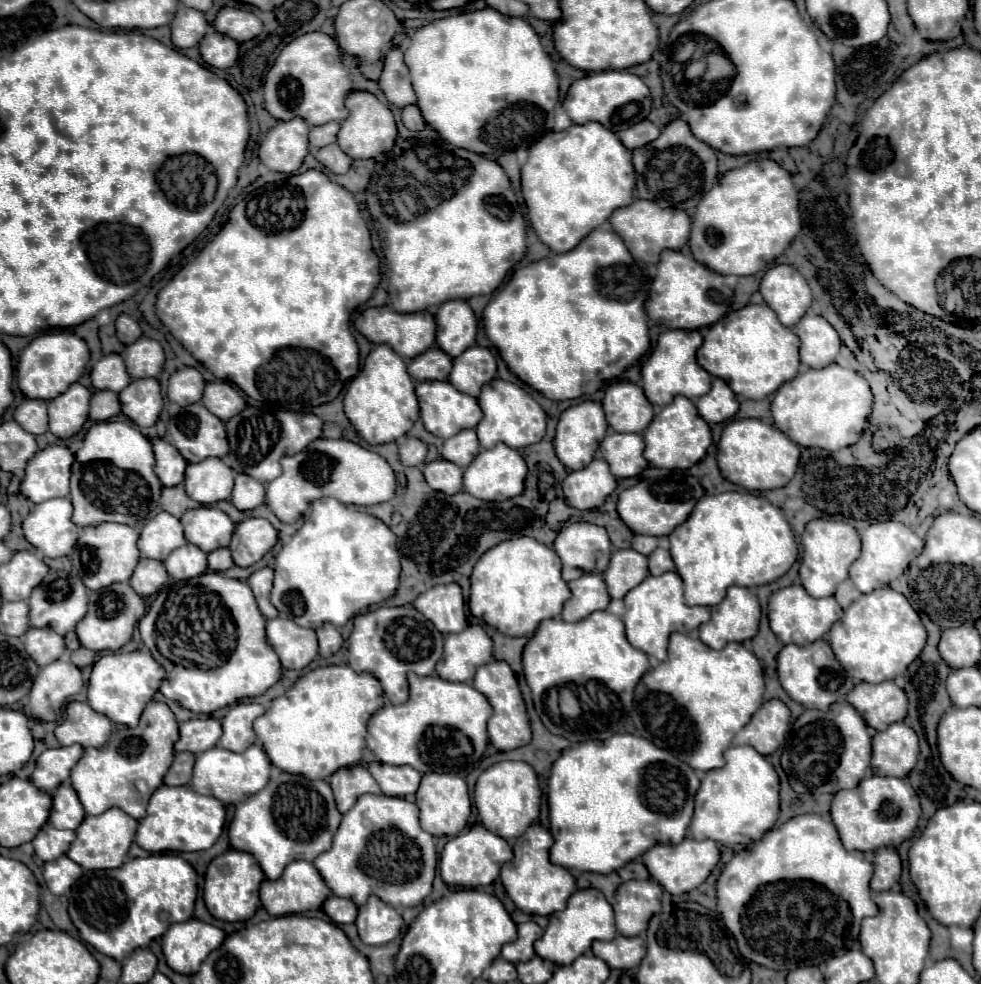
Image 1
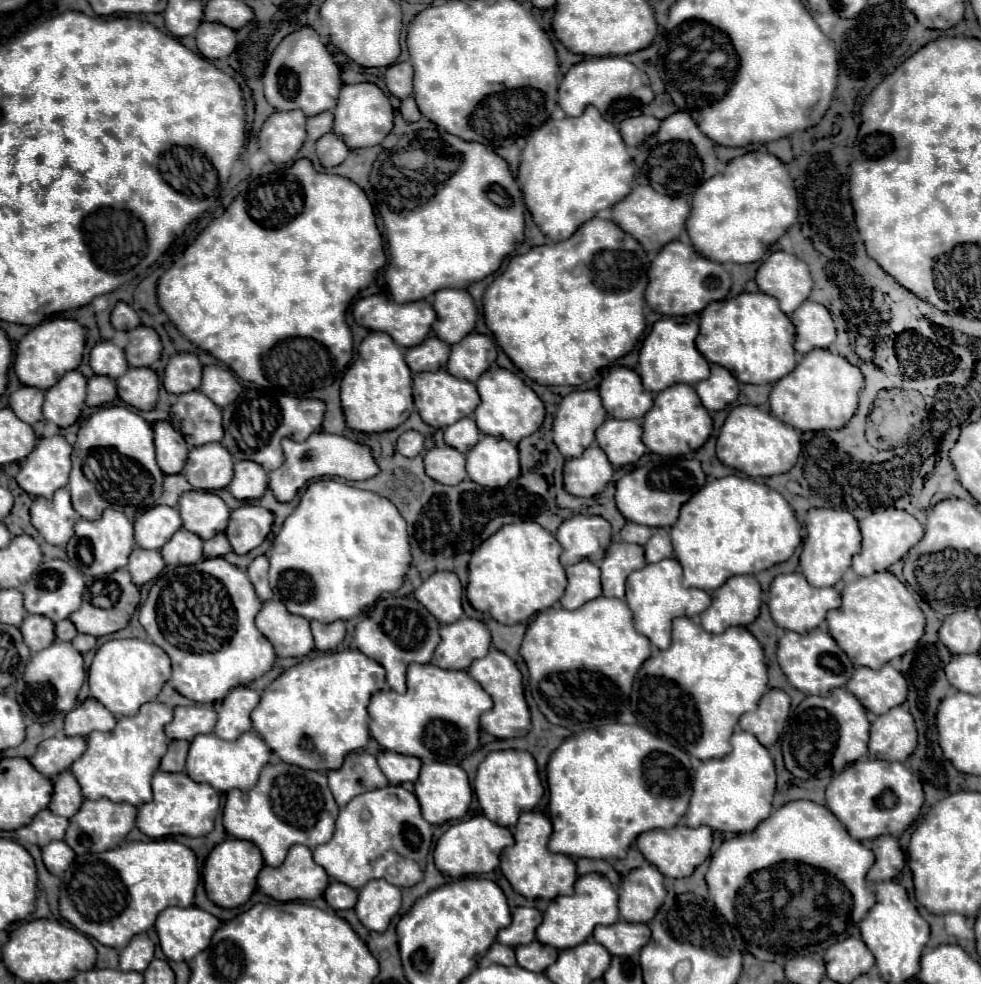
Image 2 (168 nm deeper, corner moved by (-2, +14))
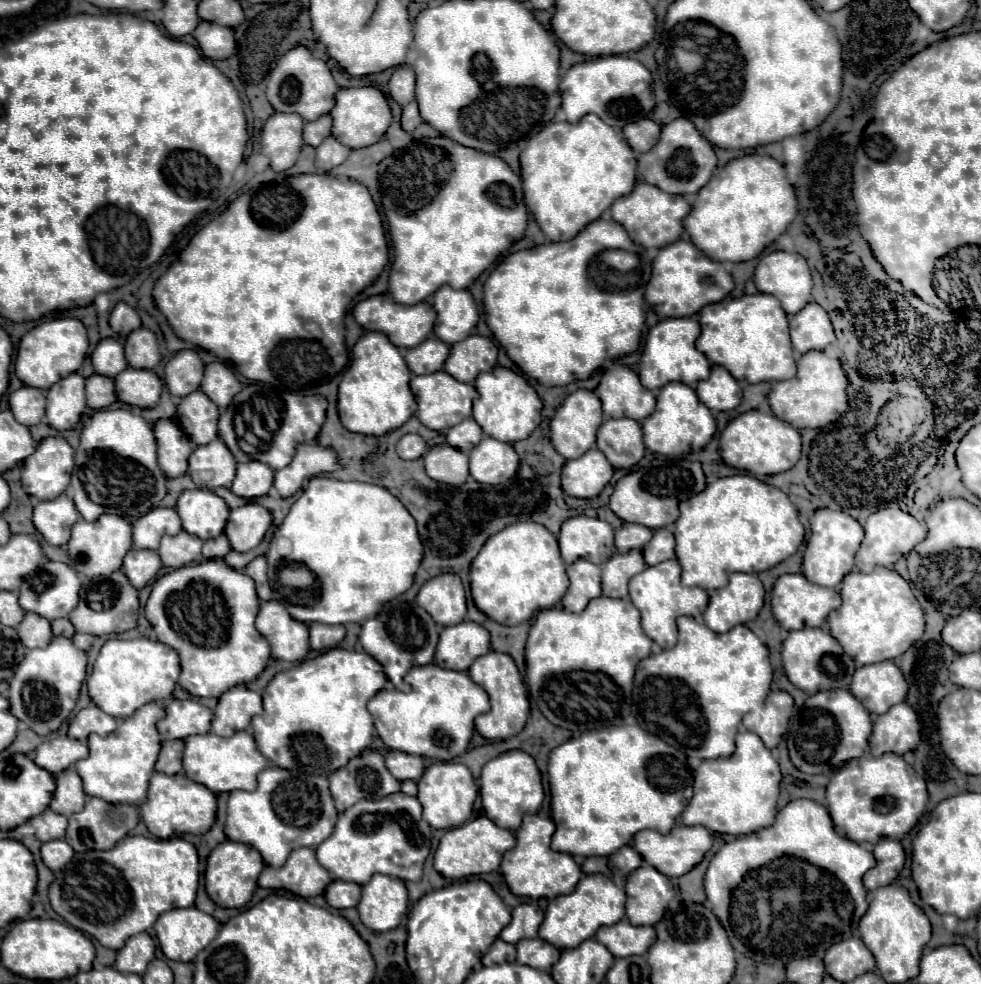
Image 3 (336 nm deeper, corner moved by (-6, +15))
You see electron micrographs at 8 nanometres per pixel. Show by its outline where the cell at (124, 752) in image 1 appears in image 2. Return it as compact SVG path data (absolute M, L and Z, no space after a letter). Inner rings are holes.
M150 701L144 703L136 717L120 717L116 727L108 733L94 731L86 737L88 749L72 763L72 773L80 781L86 799L106 797L114 803L130 803L140 807L152 799L150 781L160 759L166 753L164 725L172 721L172 707Z

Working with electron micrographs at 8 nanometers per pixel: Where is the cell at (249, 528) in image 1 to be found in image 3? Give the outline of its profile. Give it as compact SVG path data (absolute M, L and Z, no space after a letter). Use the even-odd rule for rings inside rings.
M250 502L230 512L224 534L228 536L236 552L248 552L262 542L270 524L272 524L270 512L264 506Z

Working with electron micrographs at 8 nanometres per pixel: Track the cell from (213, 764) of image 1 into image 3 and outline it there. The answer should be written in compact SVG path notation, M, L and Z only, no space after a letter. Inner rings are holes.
M248 730L236 732L230 738L220 738L214 732L208 732L202 736L188 736L184 742L186 742L186 750L184 750L186 776L190 780L196 780L198 784L204 784L214 794L256 788L256 776L268 764L268 760L260 756L260 750L256 748L256 740Z

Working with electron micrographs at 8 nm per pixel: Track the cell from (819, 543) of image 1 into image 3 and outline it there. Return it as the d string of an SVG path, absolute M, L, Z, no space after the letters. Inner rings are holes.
M828 508L816 510L814 516L810 518L810 538L806 542L804 564L802 564L804 576L818 586L828 586L828 588L838 586L842 578L854 568L854 554L862 538L864 538L864 530L860 522L854 520L852 516Z

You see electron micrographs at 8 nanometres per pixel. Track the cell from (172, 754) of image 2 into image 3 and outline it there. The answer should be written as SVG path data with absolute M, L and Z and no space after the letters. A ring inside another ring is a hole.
M166 740L162 744L162 750L156 762L156 770L164 774L180 774L182 754L184 754L184 740Z

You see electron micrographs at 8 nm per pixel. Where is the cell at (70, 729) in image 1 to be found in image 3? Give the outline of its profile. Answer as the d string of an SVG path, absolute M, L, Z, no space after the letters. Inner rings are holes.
M90 704L86 708L82 708L80 712L76 712L76 716L70 722L68 728L68 736L76 738L80 742L86 742L86 738L96 732L100 736L106 736L110 732L116 730L116 718L108 716L106 712L102 712L96 704Z

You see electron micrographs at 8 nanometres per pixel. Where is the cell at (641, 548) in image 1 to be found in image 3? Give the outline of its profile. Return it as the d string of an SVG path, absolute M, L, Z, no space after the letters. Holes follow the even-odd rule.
M622 524L620 530L616 530L616 548L618 552L630 552L634 548L644 548L648 540L652 538L652 530L640 524Z

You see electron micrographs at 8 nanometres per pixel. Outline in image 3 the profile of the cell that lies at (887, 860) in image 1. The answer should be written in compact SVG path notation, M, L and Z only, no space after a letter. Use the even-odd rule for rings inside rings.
M884 838L876 844L874 858L878 864L864 874L864 886L868 890L892 884L898 878L900 870L904 868L906 854L904 854L904 848L898 840Z

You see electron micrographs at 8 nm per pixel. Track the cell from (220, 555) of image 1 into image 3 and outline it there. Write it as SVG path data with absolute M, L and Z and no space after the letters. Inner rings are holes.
M220 534L218 538L212 538L212 540L204 542L202 554L204 554L206 560L210 560L210 558L224 558L230 550L232 550L232 546L228 544L228 538L224 534Z

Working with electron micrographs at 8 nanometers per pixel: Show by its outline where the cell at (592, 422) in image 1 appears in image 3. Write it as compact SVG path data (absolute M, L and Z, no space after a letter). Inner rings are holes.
M576 390L572 392L564 404L556 410L552 422L550 422L550 432L552 432L552 444L556 452L560 452L566 460L572 460L576 456L582 456L586 450L590 450L596 442L596 432L602 424L602 408L600 408L600 398L590 392L590 390Z

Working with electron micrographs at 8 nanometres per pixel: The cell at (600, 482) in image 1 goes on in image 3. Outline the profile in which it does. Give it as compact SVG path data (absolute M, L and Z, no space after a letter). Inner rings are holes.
M590 448L584 456L568 460L562 468L562 490L576 498L596 498L610 482L614 468L598 448Z

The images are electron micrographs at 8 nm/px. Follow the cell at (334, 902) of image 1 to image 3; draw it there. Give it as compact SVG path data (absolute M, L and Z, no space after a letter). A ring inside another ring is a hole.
M332 880L324 896L332 908L352 908L360 902L360 886L354 882Z

